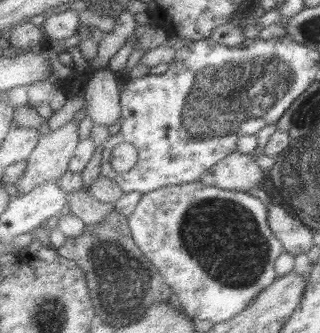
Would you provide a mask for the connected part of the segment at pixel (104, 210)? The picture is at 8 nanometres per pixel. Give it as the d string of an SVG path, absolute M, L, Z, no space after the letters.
M86 190L67 195L68 212L76 215L87 224L97 224L114 211L114 202L104 203L94 198Z

